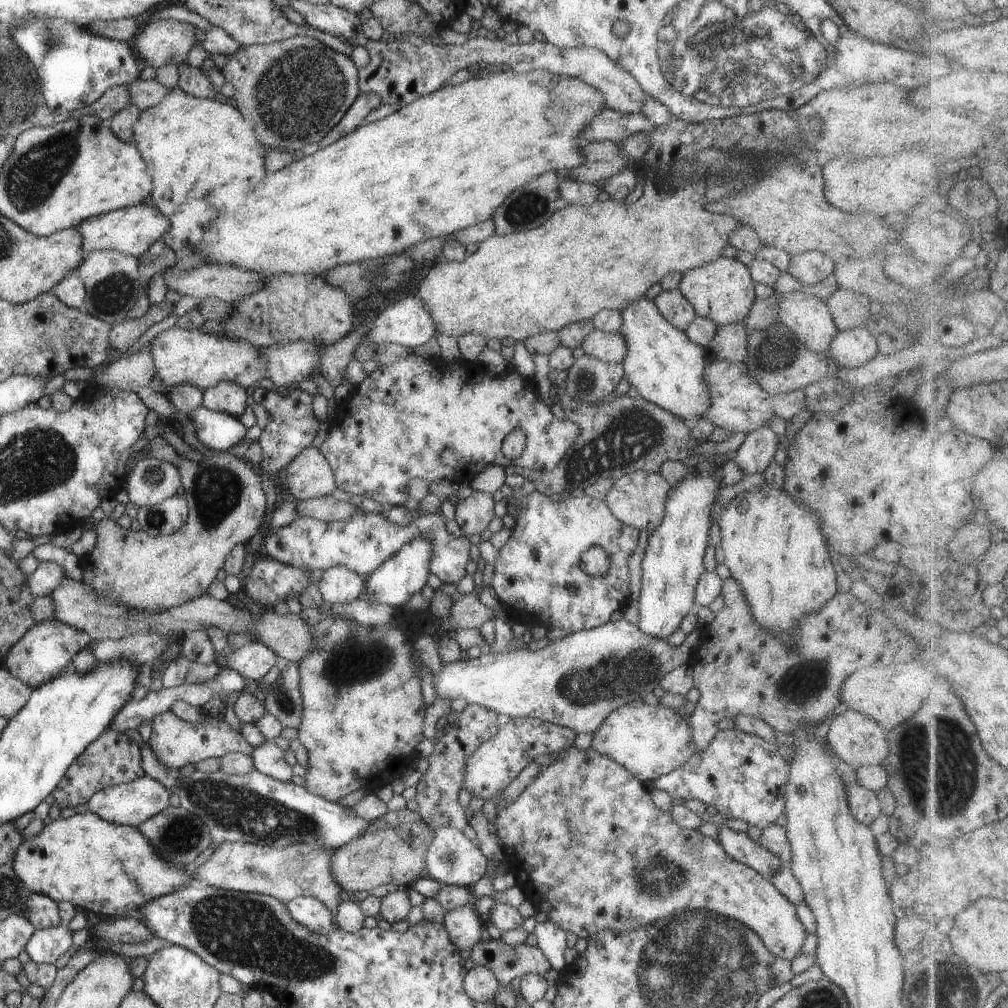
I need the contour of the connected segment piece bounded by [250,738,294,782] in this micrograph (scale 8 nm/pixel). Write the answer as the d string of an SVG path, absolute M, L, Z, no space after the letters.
M274 739L268 740L264 744L260 744L258 748L253 748L250 754L253 758L254 769L265 775L272 776L276 780L288 782L291 780L293 766L288 765L284 759L284 753L280 747L274 743Z

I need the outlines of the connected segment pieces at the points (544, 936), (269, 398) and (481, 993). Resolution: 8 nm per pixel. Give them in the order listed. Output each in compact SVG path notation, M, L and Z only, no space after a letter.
M548 920L538 923L533 933L538 938L537 946L546 955L551 968L560 971L566 965L566 960L564 960L564 950L568 947L566 931Z
M268 385L255 386L253 398L261 403L271 417L270 422L262 430L258 439L262 446L262 462L260 473L265 477L269 474L280 472L286 468L300 452L310 447L317 433L319 433L321 420L314 414L314 395L308 394L298 387L293 389L287 396L280 396L278 391Z
M474 965L467 971L463 982L466 994L474 1002L488 1003L493 1000L498 992L499 980L490 968Z

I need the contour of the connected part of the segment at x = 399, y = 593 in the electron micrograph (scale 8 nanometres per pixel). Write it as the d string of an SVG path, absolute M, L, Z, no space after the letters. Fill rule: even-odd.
M416 538L408 544L404 544L398 552L394 552L388 560L371 572L365 584L364 593L370 600L386 606L402 606L410 600L415 592L421 592L428 580L430 570L430 558L432 558L432 542L428 538Z

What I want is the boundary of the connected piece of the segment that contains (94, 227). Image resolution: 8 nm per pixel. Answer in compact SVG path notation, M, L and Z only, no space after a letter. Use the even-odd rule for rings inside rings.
M142 202L142 204L118 208L106 212L106 214L87 218L77 228L82 234L82 250L84 250L84 253L116 250L137 258L144 254L164 233L167 233L172 226L170 220L158 208Z

